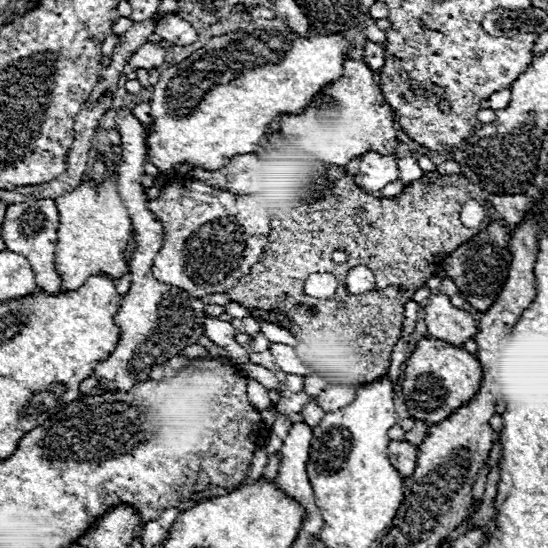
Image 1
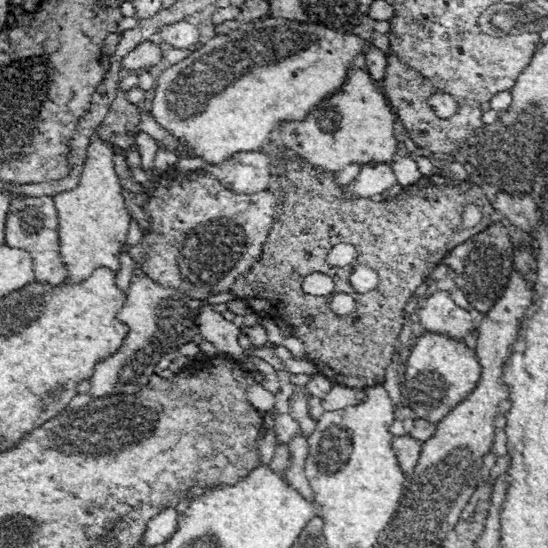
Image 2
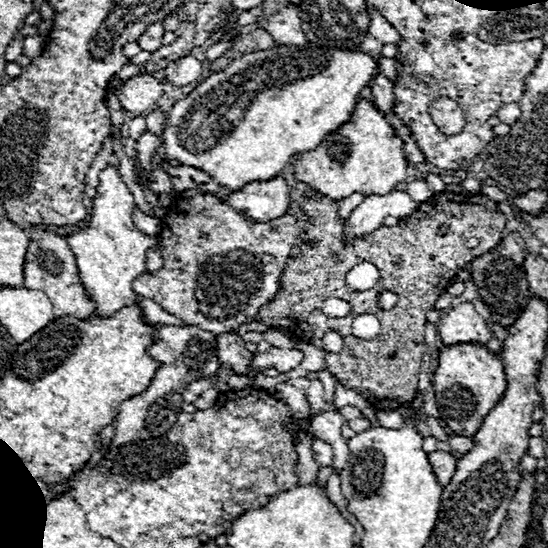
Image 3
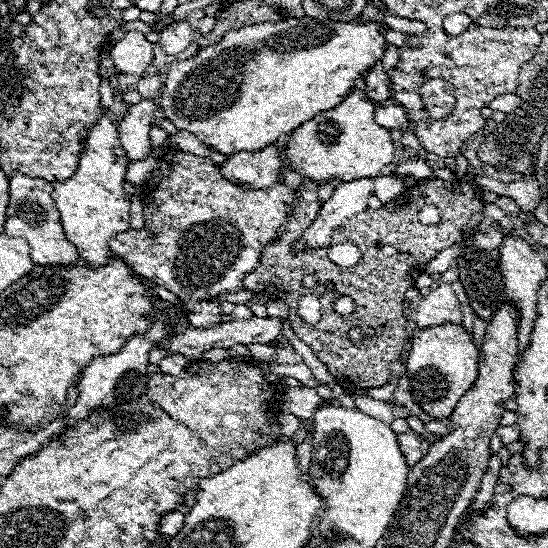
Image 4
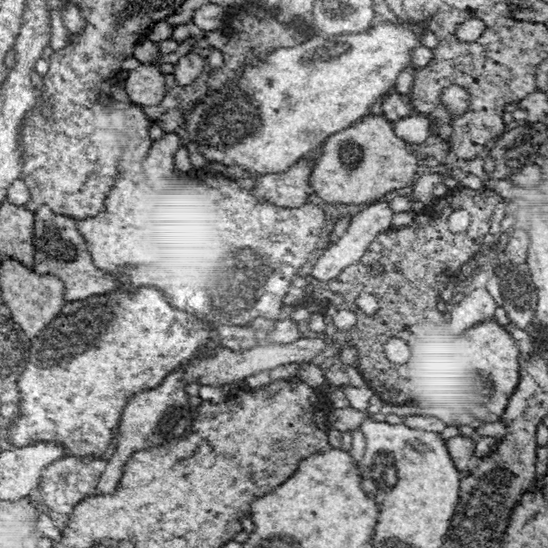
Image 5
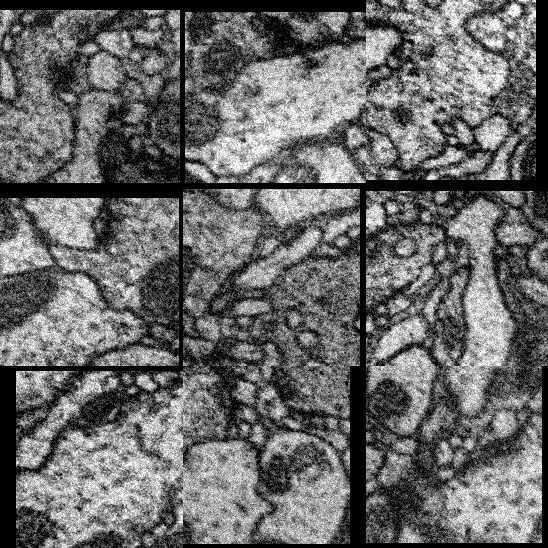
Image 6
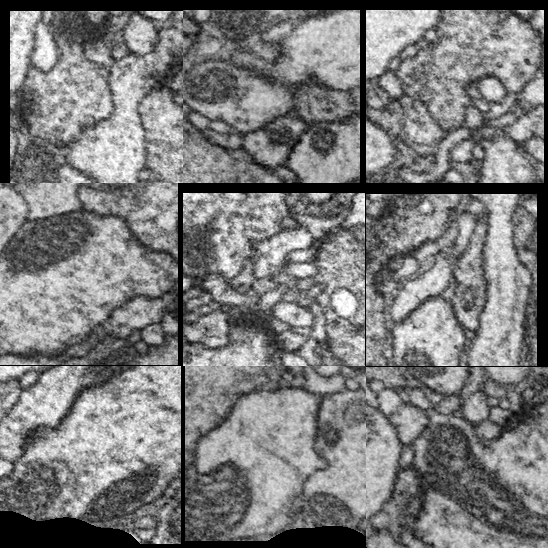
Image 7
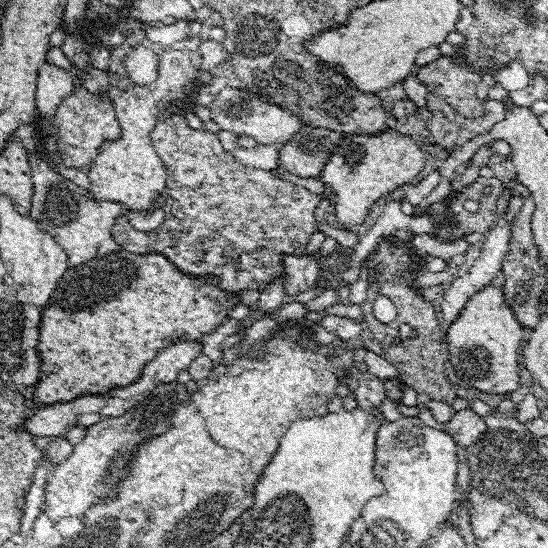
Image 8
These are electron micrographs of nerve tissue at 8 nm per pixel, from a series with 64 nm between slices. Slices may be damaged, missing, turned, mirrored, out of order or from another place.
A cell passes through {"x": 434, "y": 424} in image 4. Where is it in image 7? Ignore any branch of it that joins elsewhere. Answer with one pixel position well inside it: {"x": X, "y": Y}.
{"x": 453, "y": 403}

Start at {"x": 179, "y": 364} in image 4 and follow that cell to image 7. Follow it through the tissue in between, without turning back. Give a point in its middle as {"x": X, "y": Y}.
{"x": 152, "y": 335}

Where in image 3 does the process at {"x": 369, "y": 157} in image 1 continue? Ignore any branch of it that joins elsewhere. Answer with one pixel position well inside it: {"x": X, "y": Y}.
{"x": 368, "y": 219}

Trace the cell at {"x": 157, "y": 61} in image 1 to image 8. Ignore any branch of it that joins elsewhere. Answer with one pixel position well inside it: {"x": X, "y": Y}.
{"x": 142, "y": 64}

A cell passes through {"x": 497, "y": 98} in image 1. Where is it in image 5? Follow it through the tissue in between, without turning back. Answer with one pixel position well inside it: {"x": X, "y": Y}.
{"x": 538, "y": 105}

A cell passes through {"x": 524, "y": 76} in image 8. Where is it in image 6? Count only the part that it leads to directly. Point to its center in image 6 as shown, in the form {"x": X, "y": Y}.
{"x": 463, "y": 132}

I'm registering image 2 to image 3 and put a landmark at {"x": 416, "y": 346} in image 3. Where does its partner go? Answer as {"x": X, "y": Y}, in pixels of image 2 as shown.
{"x": 391, "y": 328}

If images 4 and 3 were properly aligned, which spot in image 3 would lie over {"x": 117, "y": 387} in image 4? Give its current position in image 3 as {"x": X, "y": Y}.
{"x": 147, "y": 426}

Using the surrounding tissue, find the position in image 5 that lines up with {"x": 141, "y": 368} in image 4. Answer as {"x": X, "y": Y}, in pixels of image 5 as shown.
{"x": 183, "y": 399}

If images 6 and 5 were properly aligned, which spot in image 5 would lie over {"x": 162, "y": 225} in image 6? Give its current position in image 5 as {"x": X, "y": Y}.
{"x": 221, "y": 224}

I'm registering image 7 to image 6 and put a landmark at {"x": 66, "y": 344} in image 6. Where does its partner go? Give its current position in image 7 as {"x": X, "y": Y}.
{"x": 96, "y": 290}

